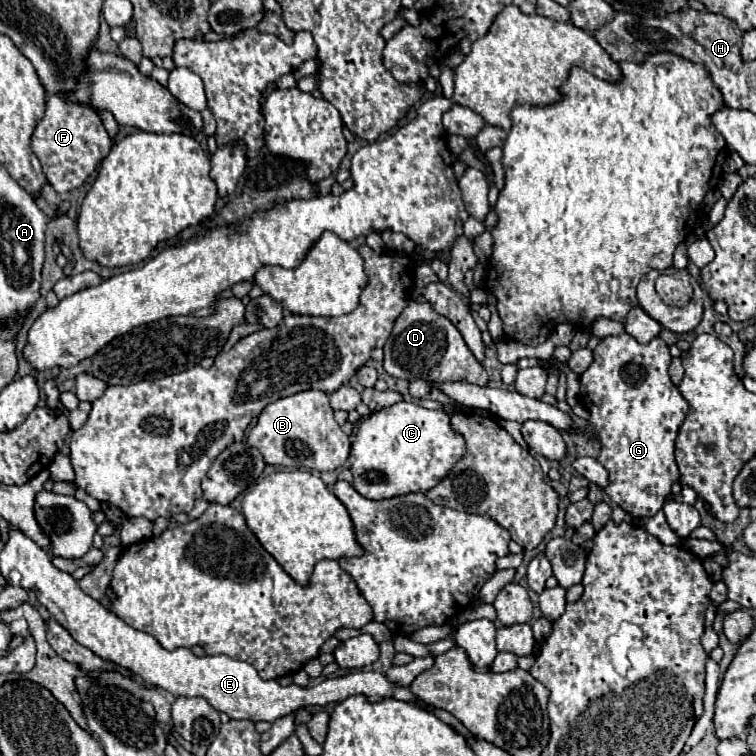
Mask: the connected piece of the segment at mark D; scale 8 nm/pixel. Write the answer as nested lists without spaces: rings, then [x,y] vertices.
[[[409,301],[395,321],[395,327],[385,343],[383,367],[389,375],[407,381],[469,381],[475,385],[487,385],[489,381],[487,371],[473,357],[455,325],[447,317],[439,315],[429,303],[417,301]]]

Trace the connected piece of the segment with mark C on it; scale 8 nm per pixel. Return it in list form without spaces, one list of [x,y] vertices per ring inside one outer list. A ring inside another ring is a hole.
[[[399,401],[357,423],[349,455],[353,487],[367,499],[389,499],[413,491],[425,493],[451,471],[463,453],[465,441],[451,429],[449,415]]]

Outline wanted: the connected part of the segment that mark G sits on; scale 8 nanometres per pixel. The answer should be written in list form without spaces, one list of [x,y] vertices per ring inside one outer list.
[[[621,333],[621,335],[617,335],[617,337],[605,337],[605,339],[601,339],[599,345],[593,349],[593,363],[589,365],[589,369],[587,369],[585,373],[579,375],[579,383],[581,383],[581,389],[579,389],[579,403],[589,411],[589,415],[591,415],[591,417],[589,417],[589,427],[591,427],[589,433],[597,435],[597,441],[599,441],[599,445],[601,445],[601,453],[599,453],[599,457],[597,457],[597,461],[599,461],[603,467],[607,467],[607,473],[609,473],[609,483],[607,483],[607,487],[603,487],[603,491],[609,495],[609,499],[611,499],[613,503],[617,503],[623,511],[631,513],[635,519],[647,519],[647,517],[653,517],[657,511],[661,511],[663,501],[665,501],[667,495],[671,493],[673,483],[679,481],[679,469],[677,469],[677,463],[675,463],[673,445],[675,445],[677,431],[679,431],[679,427],[681,427],[681,423],[683,423],[683,419],[685,419],[685,415],[687,415],[687,411],[689,411],[689,405],[687,405],[687,401],[681,397],[679,389],[671,383],[669,373],[667,373],[669,365],[671,365],[669,347],[667,347],[667,343],[665,343],[661,337],[655,337],[655,339],[651,339],[649,343],[643,345],[643,343],[639,343],[637,339],[633,339],[629,333]]]

